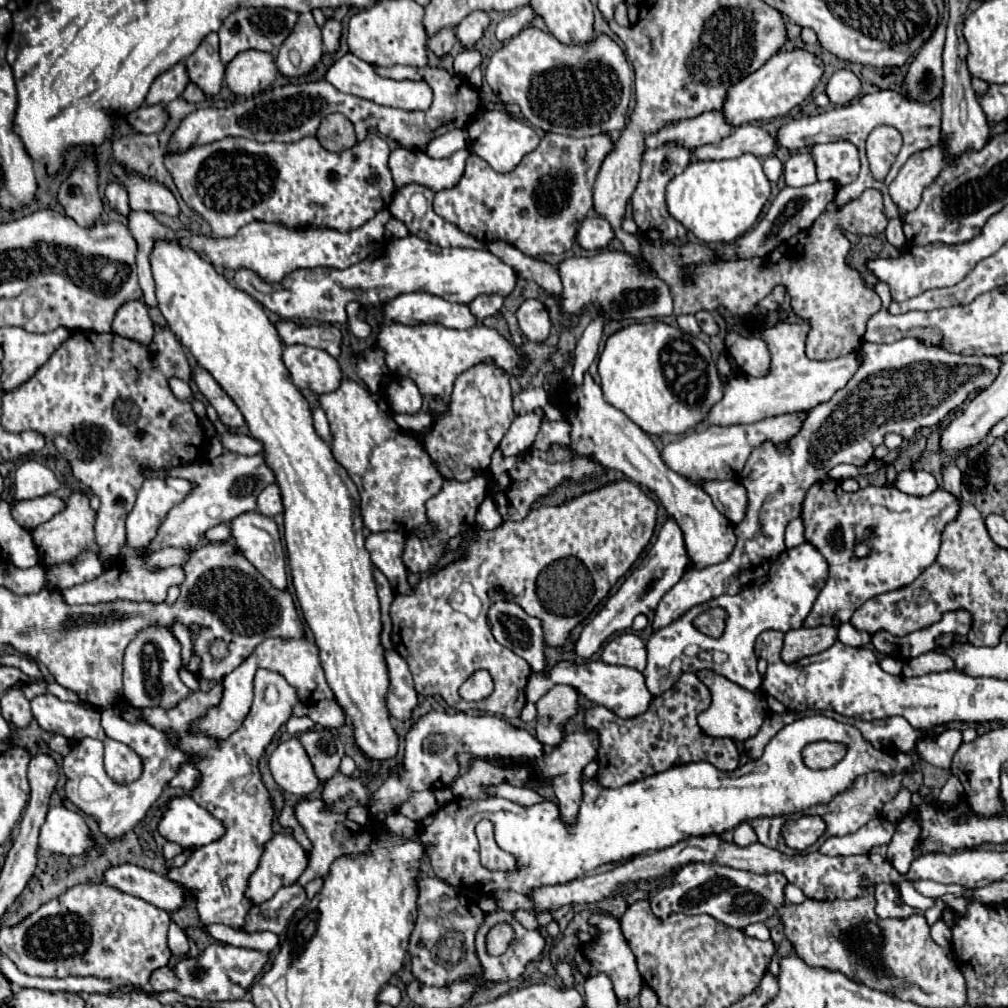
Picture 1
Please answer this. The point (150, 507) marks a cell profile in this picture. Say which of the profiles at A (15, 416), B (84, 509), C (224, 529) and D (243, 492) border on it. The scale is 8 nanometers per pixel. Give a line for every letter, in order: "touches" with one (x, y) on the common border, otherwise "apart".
A: touches (131, 510)
B: apart
C: apart
D: touches (171, 506)

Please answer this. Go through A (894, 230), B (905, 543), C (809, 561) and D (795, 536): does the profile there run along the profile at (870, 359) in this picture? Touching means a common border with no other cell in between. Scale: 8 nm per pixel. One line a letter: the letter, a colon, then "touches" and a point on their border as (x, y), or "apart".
A: apart
B: touches (808, 491)
C: touches (724, 593)
D: touches (785, 530)

